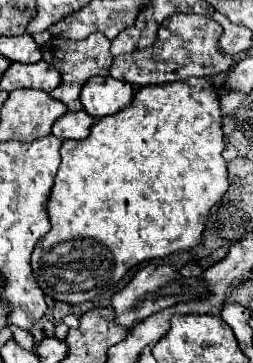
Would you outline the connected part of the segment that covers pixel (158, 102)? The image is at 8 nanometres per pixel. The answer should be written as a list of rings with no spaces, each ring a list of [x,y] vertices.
[[[187,78],[181,82],[169,82],[169,84],[151,84],[137,90],[137,96],[133,102],[123,108],[119,114],[113,114],[111,118],[99,118],[91,134],[85,140],[63,140],[61,142],[61,166],[55,174],[55,184],[49,194],[47,212],[51,220],[51,230],[35,244],[35,250],[31,254],[31,268],[35,282],[43,290],[45,296],[51,300],[61,300],[67,304],[83,304],[91,302],[97,296],[115,290],[117,284],[123,280],[123,276],[135,268],[137,264],[153,258],[165,258],[169,254],[175,254],[179,250],[189,250],[201,242],[201,234],[207,224],[209,208],[227,192],[227,164],[221,156],[225,144],[223,144],[223,132],[221,132],[221,110],[219,110],[219,96],[213,88],[213,84],[205,78]]]

